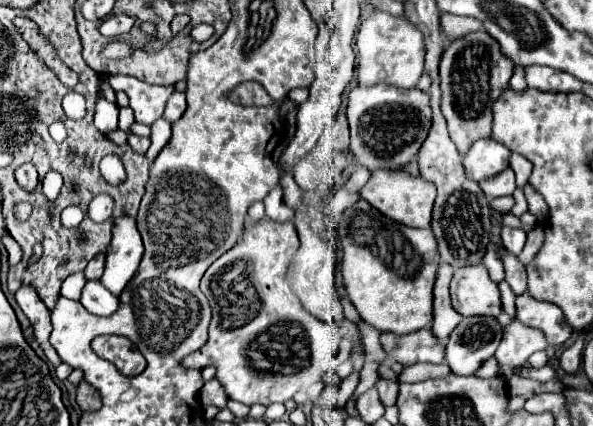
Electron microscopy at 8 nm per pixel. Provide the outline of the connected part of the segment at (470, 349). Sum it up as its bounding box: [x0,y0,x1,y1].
[446,318,502,376]

